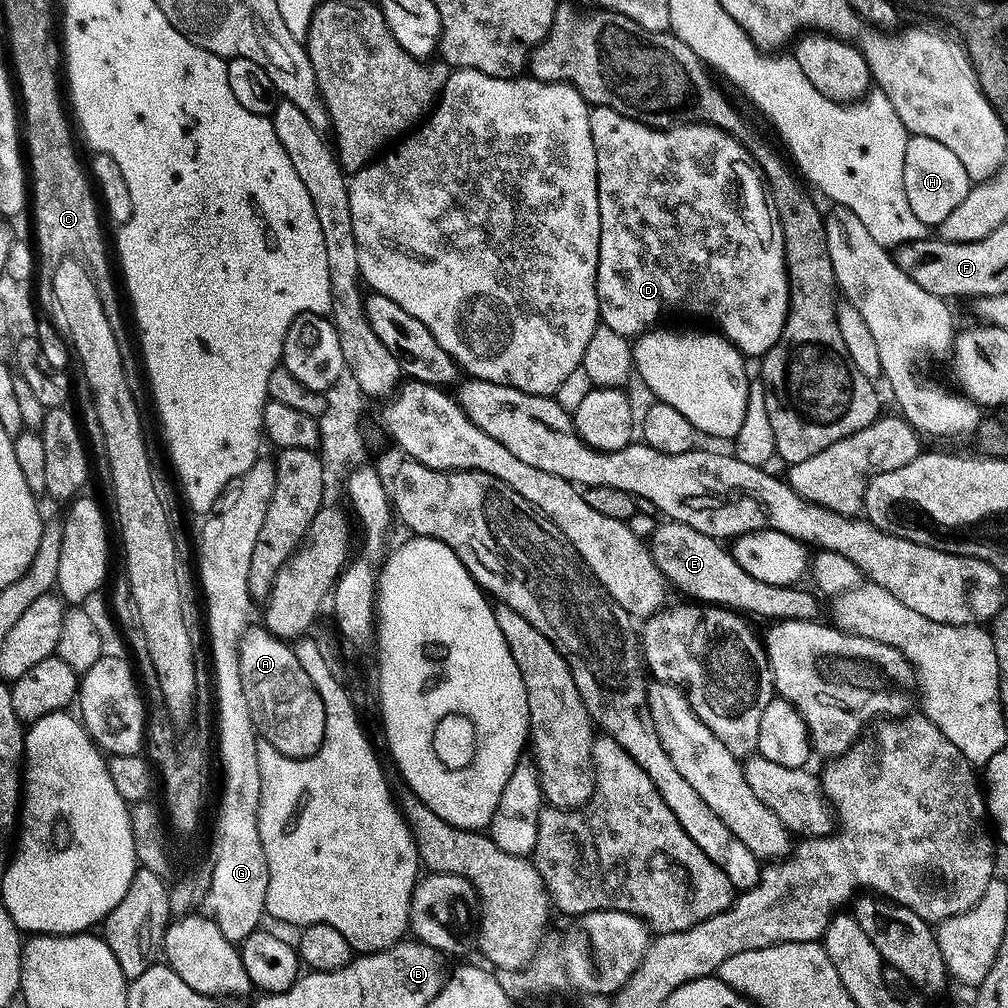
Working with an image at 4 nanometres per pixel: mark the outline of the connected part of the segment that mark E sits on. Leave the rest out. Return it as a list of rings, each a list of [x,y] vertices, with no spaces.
[[[665,521],[664,525],[657,528],[652,540],[650,539],[650,547],[655,564],[662,570],[669,585],[675,589],[677,587],[697,603],[725,607],[740,614],[753,613],[776,622],[814,622],[821,617],[820,604],[814,595],[796,586],[772,587],[758,582],[739,566],[727,547],[708,535],[698,533],[693,527]]]

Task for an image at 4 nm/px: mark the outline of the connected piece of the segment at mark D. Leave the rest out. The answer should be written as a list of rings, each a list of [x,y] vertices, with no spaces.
[[[592,108],[590,130],[594,134],[594,150],[598,154],[598,194],[602,210],[602,242],[598,258],[598,298],[603,327],[629,338],[639,338],[651,332],[667,312],[685,308],[692,316],[713,316],[715,327],[746,358],[763,358],[784,337],[784,327],[792,307],[788,292],[788,263],[784,237],[778,231],[778,220],[770,203],[766,181],[752,156],[729,132],[709,124],[681,124],[674,128],[647,128],[609,108]]]

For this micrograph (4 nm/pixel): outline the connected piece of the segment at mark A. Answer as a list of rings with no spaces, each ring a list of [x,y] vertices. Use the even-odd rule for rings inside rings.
[[[264,626],[256,627],[249,627],[240,643],[240,669],[242,670],[242,686],[246,694],[246,702],[250,706],[263,743],[274,746],[277,754],[292,754],[300,747],[300,736],[303,733],[302,722],[309,699],[314,695],[310,674],[306,670],[302,670],[302,662],[298,662],[295,651],[285,641],[273,635]]]

